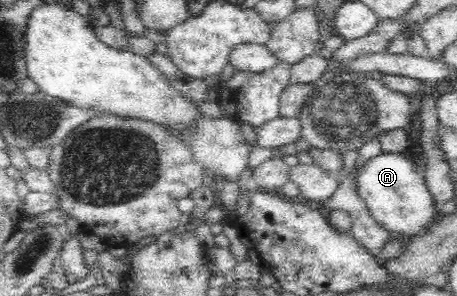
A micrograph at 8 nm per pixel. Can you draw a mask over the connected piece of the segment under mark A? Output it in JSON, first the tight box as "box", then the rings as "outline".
{"box":[357,153,437,237],"outline":[[[385,153],[385,155],[377,155],[370,159],[359,169],[359,177],[357,177],[357,189],[359,195],[367,206],[368,214],[388,233],[397,235],[397,237],[421,237],[421,235],[427,235],[431,233],[431,227],[435,225],[437,221],[437,202],[435,202],[435,196],[431,194],[423,174],[417,172],[415,164],[403,156],[400,153]]]}

